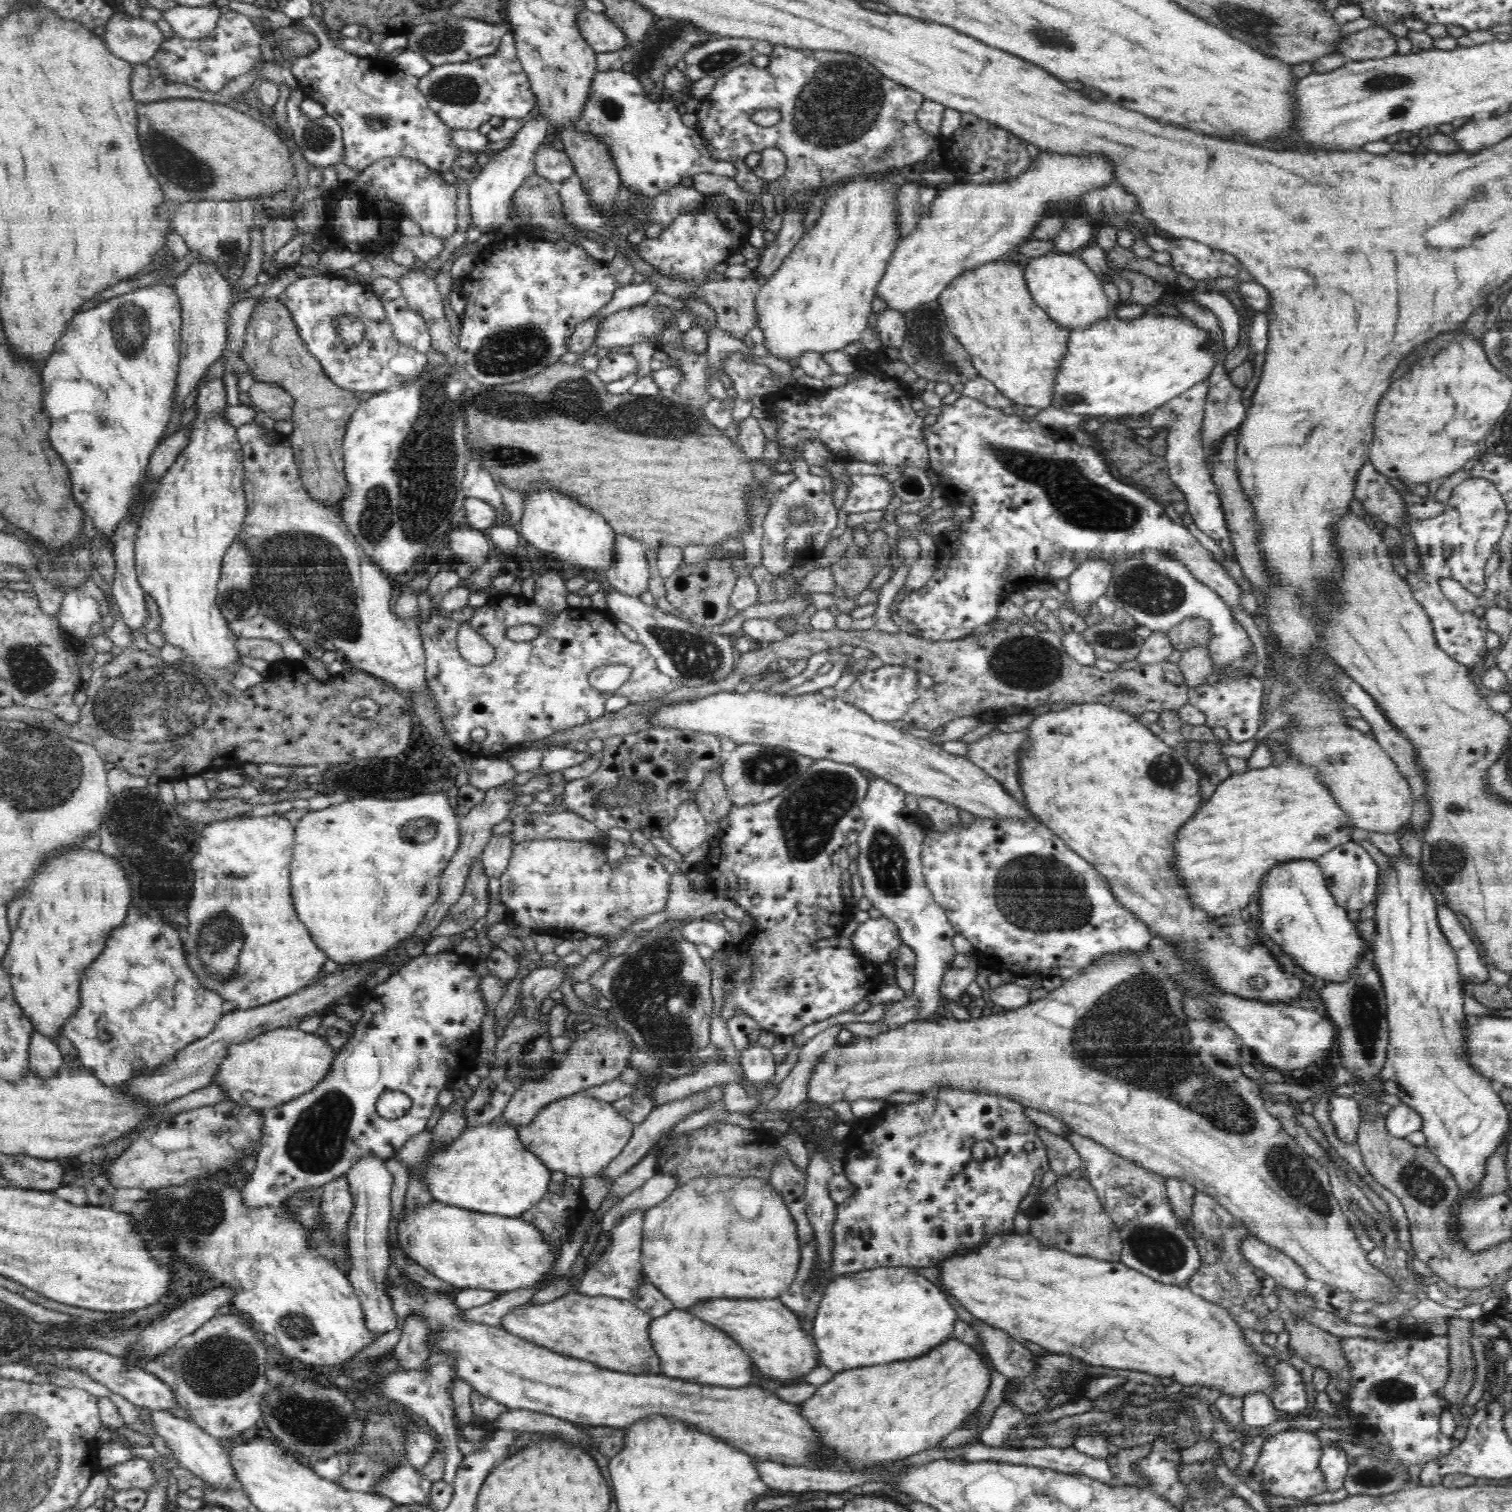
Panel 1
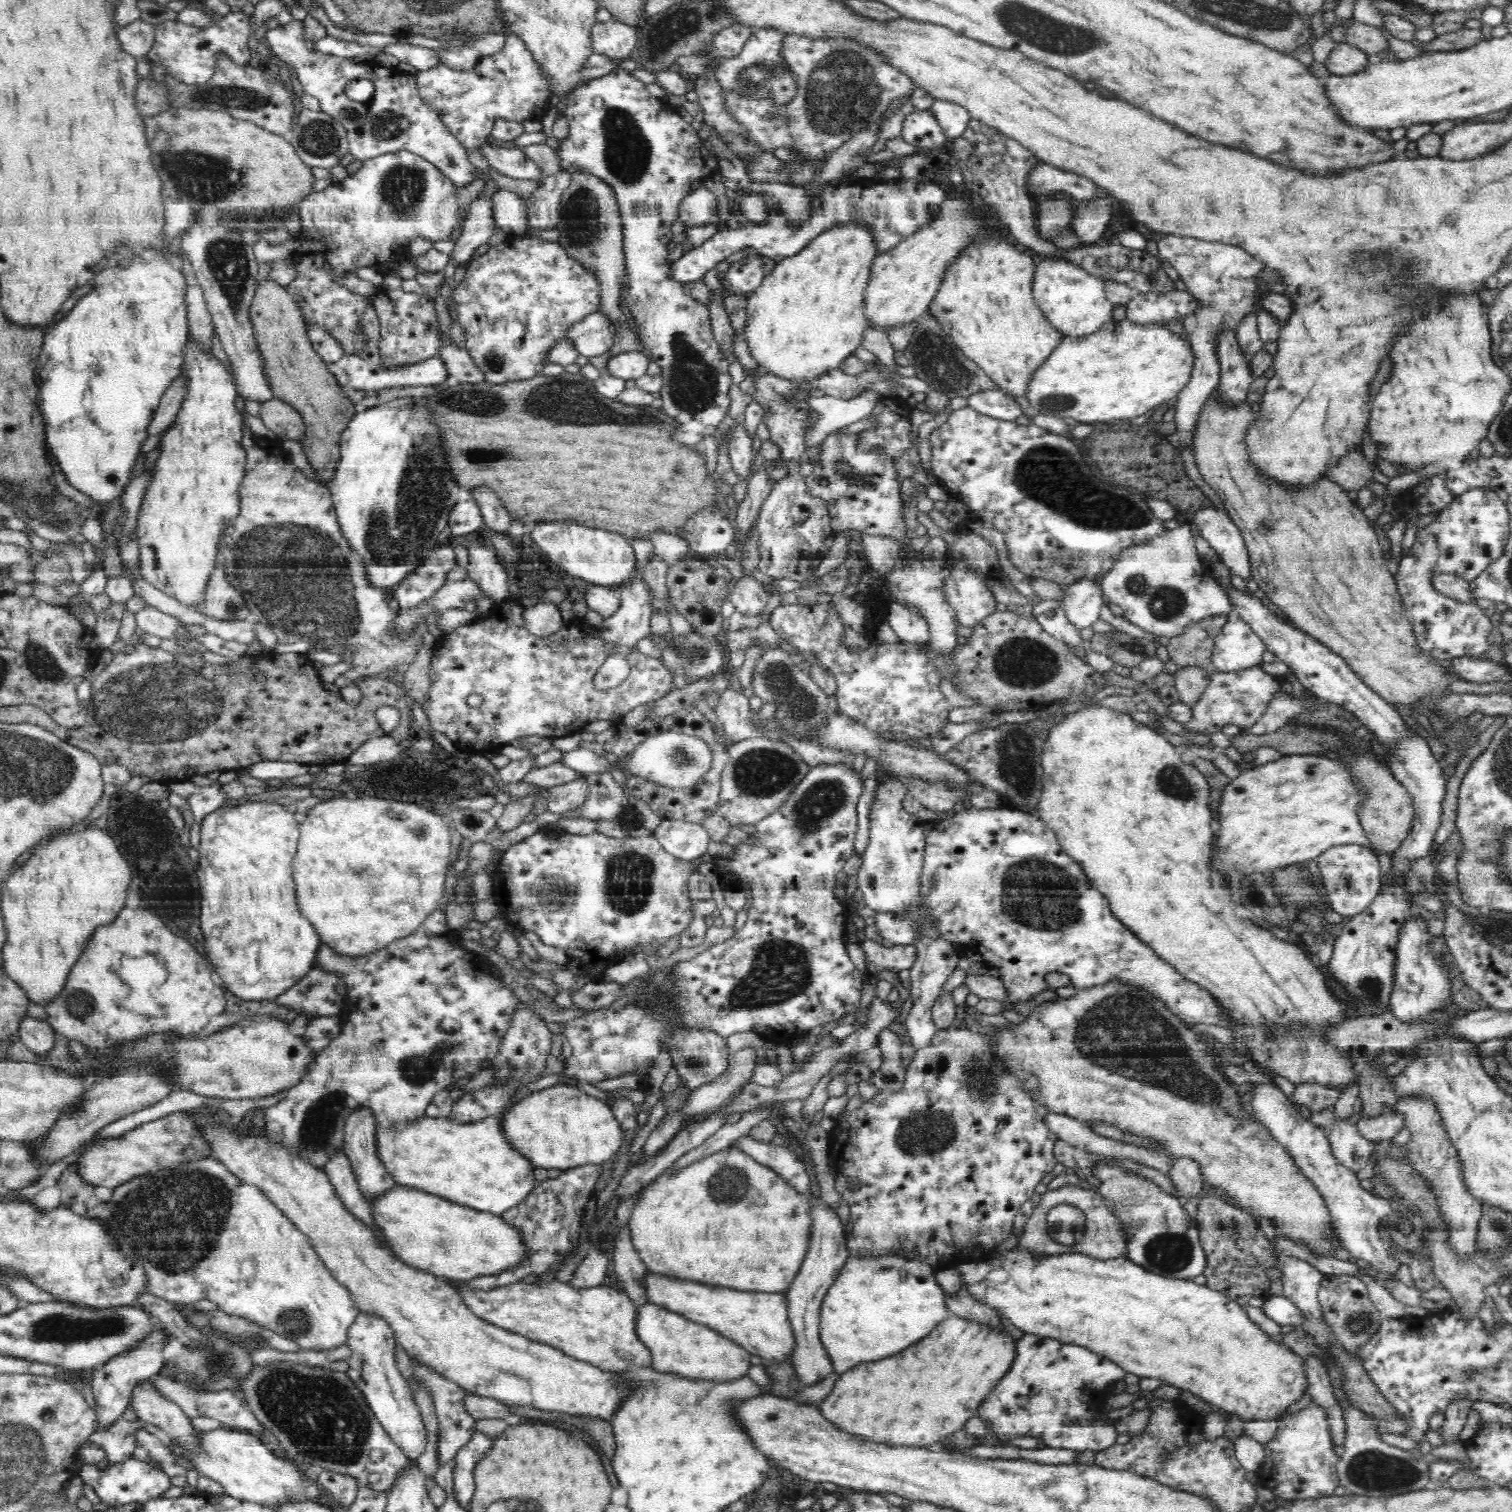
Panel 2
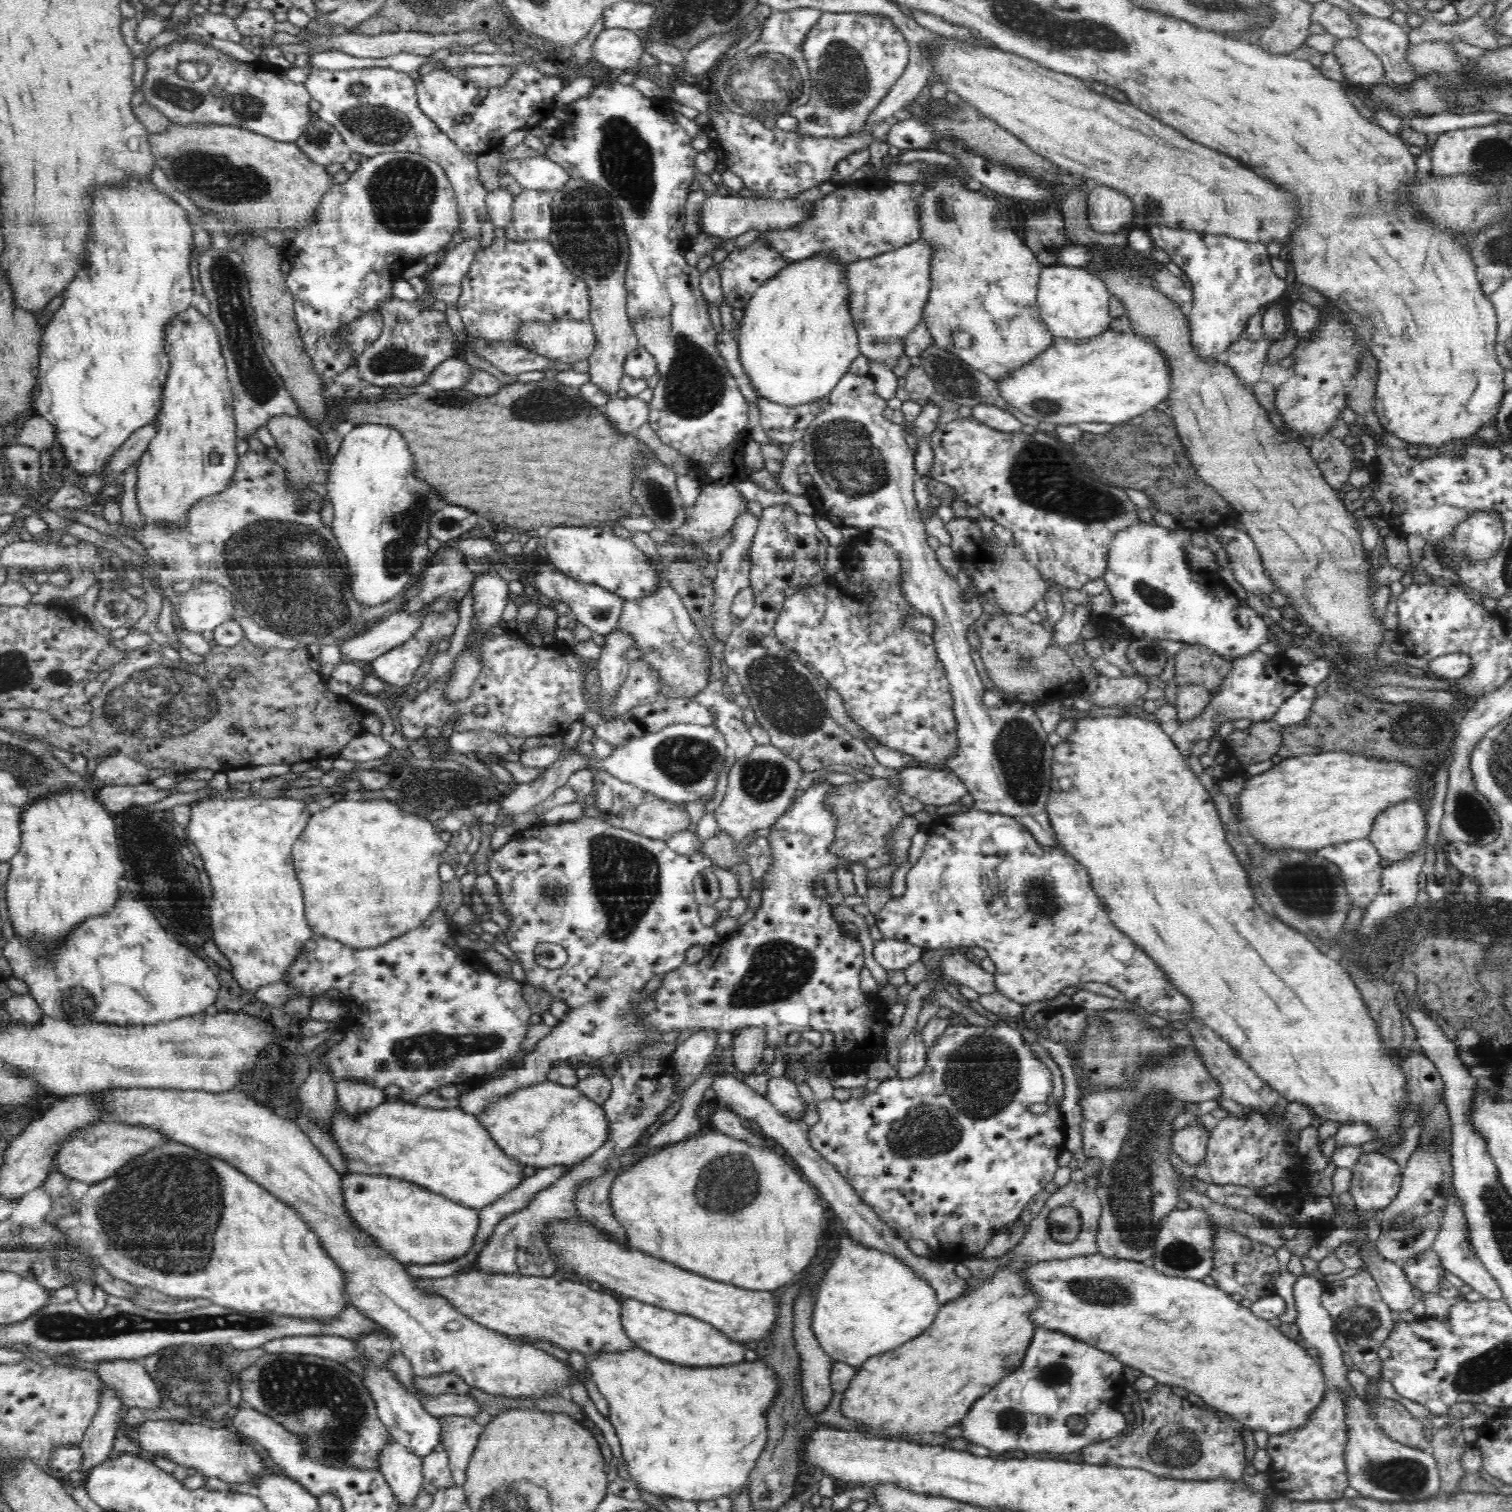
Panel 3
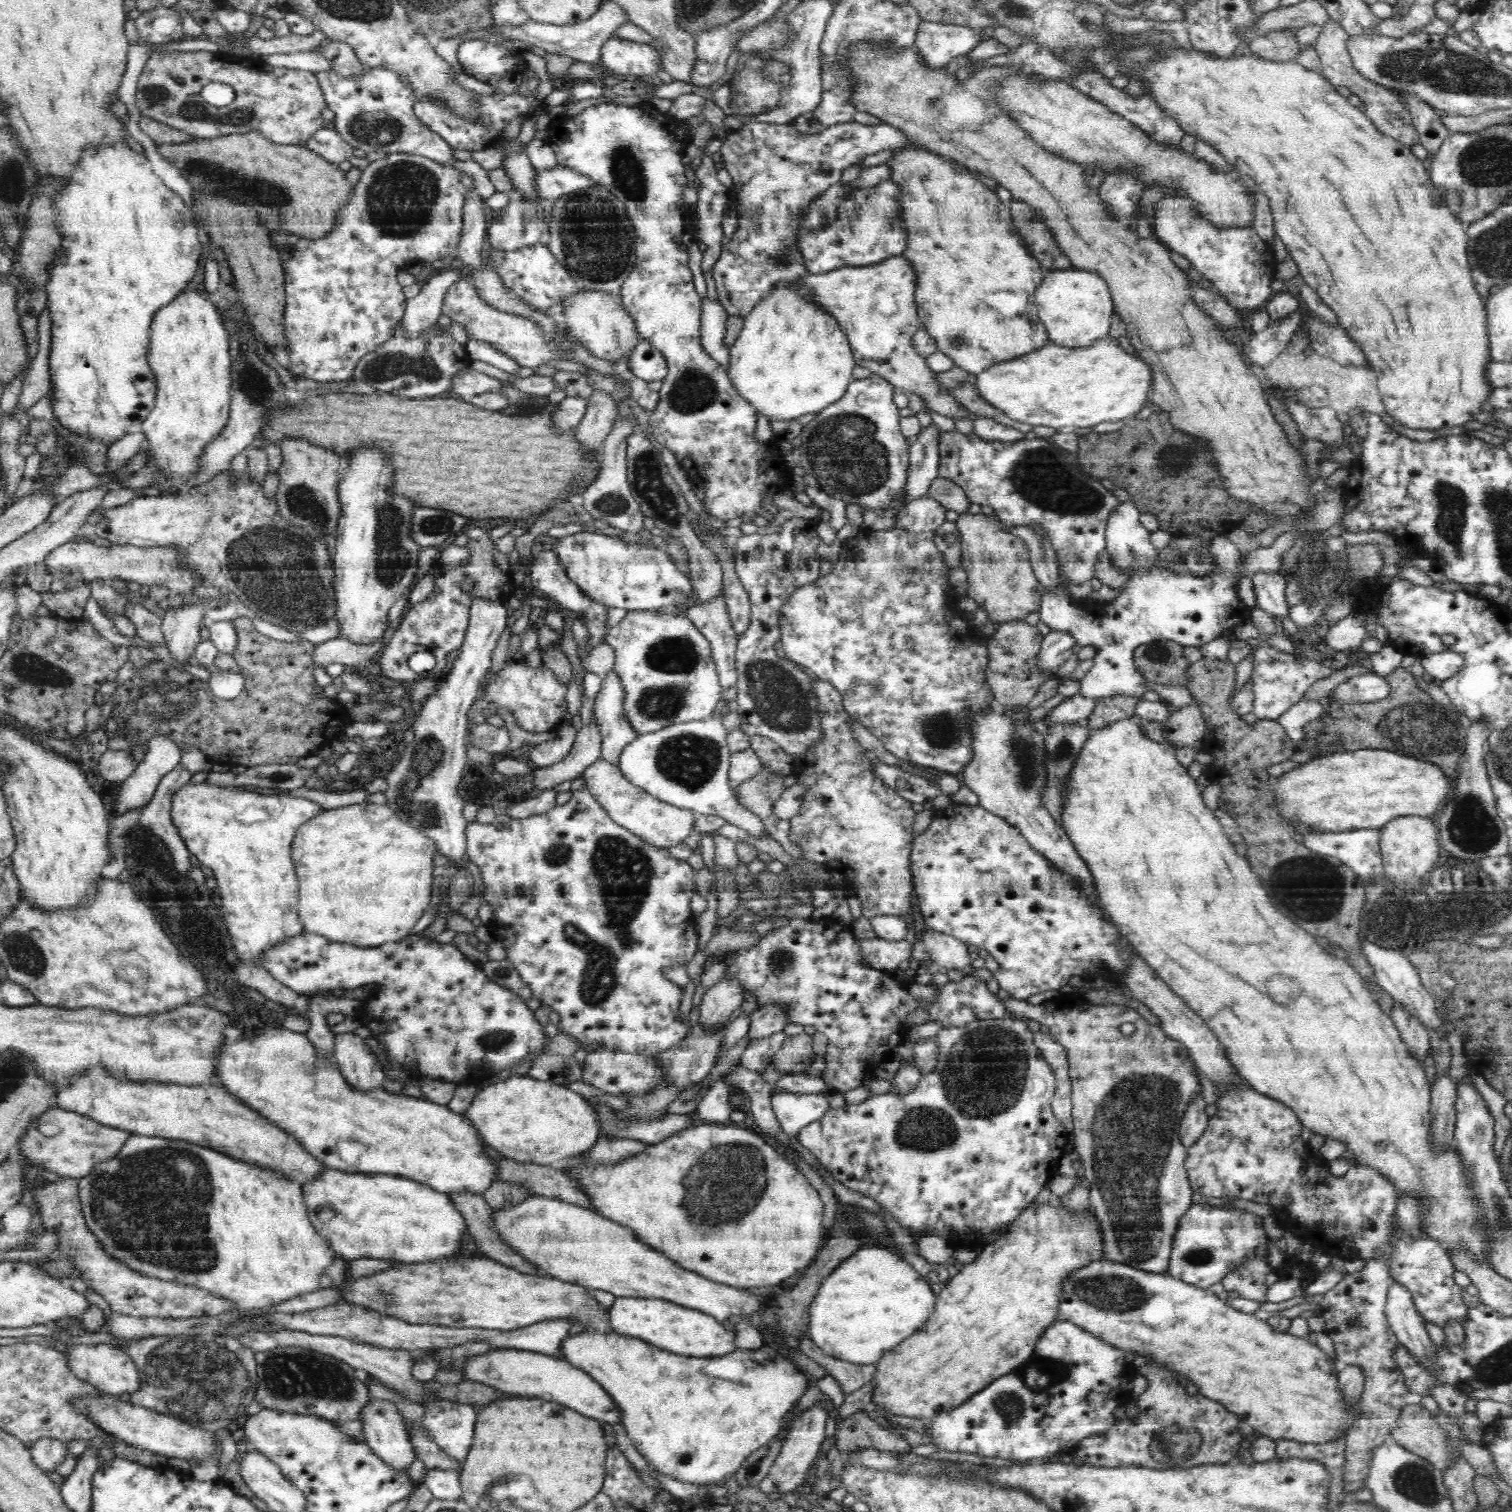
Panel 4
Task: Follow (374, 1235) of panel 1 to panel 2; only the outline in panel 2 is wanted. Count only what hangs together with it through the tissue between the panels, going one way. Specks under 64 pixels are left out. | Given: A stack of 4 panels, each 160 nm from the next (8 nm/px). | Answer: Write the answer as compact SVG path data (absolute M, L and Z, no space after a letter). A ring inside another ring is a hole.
M356 1108L354 1112L348 1113L348 1120L344 1126L344 1146L343 1150L348 1157L352 1172L359 1184L360 1193L367 1200L370 1197L380 1196L388 1192L390 1188L397 1186L397 1182L389 1176L388 1170L384 1168L380 1160L377 1160L375 1148L375 1129L377 1123L371 1108ZM361 1312L354 1324L348 1328L346 1345L352 1349L352 1358L348 1360L349 1368L346 1373L364 1395L372 1413L391 1440L401 1448L401 1452L408 1460L416 1460L426 1448L428 1433L422 1421L422 1414L414 1401L409 1382L396 1366L395 1342L394 1333L389 1328L388 1322Z

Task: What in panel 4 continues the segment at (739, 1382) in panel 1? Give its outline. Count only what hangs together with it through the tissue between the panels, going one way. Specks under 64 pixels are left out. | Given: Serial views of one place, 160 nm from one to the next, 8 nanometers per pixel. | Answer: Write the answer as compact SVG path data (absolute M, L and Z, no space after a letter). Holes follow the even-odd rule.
M616 1297L608 1309L609 1324L616 1333L644 1339L654 1346L674 1351L676 1354L718 1356L737 1349L735 1330L727 1330L725 1324L720 1323L718 1319L702 1310L696 1310L695 1307L680 1306L679 1303L672 1302L670 1299Z

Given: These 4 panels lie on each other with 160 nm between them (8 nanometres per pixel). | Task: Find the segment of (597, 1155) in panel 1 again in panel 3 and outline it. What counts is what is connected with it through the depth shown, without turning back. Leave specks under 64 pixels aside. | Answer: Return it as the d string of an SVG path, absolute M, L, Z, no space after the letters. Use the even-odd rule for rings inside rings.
M550 1080L536 1083L534 1086L518 1087L517 1090L488 1103L476 1117L504 1153L523 1166L537 1168L558 1165L572 1167L602 1148L610 1136L610 1121L602 1105L590 1100L576 1086L562 1086Z

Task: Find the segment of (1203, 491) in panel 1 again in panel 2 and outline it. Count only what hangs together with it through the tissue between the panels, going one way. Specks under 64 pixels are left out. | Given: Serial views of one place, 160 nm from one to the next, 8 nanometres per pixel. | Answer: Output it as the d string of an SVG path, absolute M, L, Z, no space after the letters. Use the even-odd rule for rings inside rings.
M1159 235L1156 237L1158 256L1161 260L1167 260L1177 270L1180 279L1185 284L1186 289L1194 298L1200 301L1200 308L1185 316L1182 320L1184 340L1188 341L1189 348L1193 354L1194 370L1188 384L1177 394L1174 424L1176 432L1168 435L1176 450L1182 447L1193 450L1192 446L1192 430L1197 422L1197 416L1204 406L1204 402L1213 394L1215 388L1218 388L1220 378L1219 357L1216 351L1218 348L1218 336L1224 330L1234 331L1238 328L1240 321L1247 314L1250 314L1256 306L1256 298L1258 298L1258 282L1254 282L1252 278L1258 276L1258 272L1262 270L1262 259L1256 258L1252 254L1248 254L1243 247L1232 246L1224 242L1208 242L1207 239L1198 239L1192 237L1180 237L1179 235ZM1215 508L1194 514L1191 524L1216 550L1221 561L1234 575L1252 580L1249 554L1240 529L1223 511Z

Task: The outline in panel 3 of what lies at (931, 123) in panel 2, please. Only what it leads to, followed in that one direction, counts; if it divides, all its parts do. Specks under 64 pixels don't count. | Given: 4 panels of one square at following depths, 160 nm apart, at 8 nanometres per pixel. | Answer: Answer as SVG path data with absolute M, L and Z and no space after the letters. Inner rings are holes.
M912 118L899 121L891 127L887 134L888 144L900 150L928 149L931 148L932 141L932 133L926 126Z

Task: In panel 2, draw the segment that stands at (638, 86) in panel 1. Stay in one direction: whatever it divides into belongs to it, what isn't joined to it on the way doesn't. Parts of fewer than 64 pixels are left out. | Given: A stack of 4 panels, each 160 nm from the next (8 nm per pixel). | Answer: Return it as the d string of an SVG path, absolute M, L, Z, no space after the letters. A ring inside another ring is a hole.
M622 68L615 72L612 71L608 75L600 78L582 82L582 84L580 84L580 86L563 101L561 110L569 124L569 135L561 140L561 145L557 149L559 158L561 159L562 171L570 174L576 172L590 173L592 176L600 178L605 184L610 185L613 192L616 193L616 200L620 207L621 224L623 226L623 249L626 261L626 278L628 279L628 284L626 284L625 289L626 305L628 305L628 309L630 309L630 313L632 313L632 317L634 317L634 323L636 323L639 332L639 335L637 336L640 337L641 344L644 348L650 350L652 360L661 368L661 380L664 381L664 386L662 386L658 392L658 394L662 394L662 410L660 410L660 412L664 412L665 416L668 416L668 418L671 418L671 420L675 422L673 424L674 430L670 432L674 438L678 438L678 440L674 440L674 442L678 442L678 444L685 446L686 449L690 449L690 446L698 444L706 434L712 434L712 432L716 430L716 426L720 424L720 420L726 416L728 406L730 406L728 390L730 390L730 386L732 386L732 377L730 377L730 373L728 373L728 362L726 361L725 355L721 351L719 344L715 341L715 331L713 331L711 327L711 314L709 313L708 306L700 304L691 296L688 296L688 294L684 292L683 283L677 282L670 277L672 276L672 270L670 270L670 266L666 264L666 254L668 254L668 252L666 252L666 244L669 244L668 249L670 249L670 242L674 241L674 239L672 239L672 232L670 232L670 224L672 224L676 218L680 218L680 206L682 206L682 200L691 192L690 185L694 180L704 180L708 175L718 171L719 166L717 159L704 147L696 130L690 123L684 121L683 116L676 110L666 110L660 99L654 98L649 94L645 84Z

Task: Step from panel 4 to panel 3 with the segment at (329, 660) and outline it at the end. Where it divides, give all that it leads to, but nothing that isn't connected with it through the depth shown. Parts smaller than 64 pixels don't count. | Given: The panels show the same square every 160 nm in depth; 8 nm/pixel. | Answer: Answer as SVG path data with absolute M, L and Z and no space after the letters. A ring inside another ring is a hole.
M395 611L367 631L344 638L339 645L343 660L360 665L369 664L393 647L412 638L418 632L424 616L425 611Z

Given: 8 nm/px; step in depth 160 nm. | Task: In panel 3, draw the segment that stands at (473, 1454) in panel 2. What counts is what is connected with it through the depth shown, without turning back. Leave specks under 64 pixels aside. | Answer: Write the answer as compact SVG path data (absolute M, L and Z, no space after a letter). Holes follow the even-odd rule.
M445 1415L441 1422L441 1443L449 1455L449 1466L456 1487L463 1487L465 1471L479 1442L484 1427L468 1415Z

